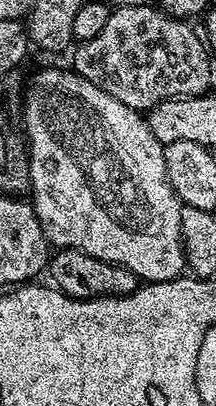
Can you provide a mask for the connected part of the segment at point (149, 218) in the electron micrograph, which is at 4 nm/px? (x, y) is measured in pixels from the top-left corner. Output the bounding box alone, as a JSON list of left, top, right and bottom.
[23,69,184,283]

